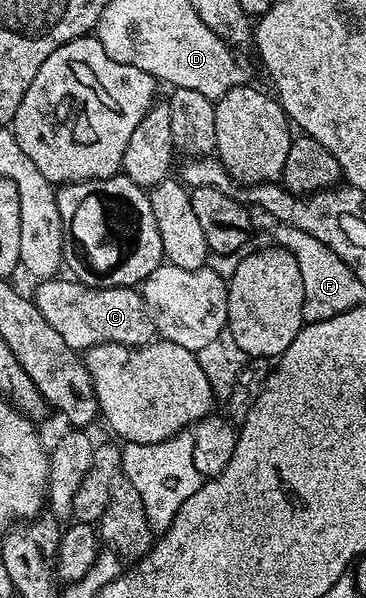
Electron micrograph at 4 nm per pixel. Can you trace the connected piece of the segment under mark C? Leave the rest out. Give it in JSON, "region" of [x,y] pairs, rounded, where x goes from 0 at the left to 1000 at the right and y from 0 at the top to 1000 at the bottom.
{"region":[[[148,462],[104,470],[101,487],[85,492],[90,507],[107,515],[117,535],[183,569],[197,585],[230,589],[284,572],[311,572],[328,579],[404,579],[421,570],[423,554],[396,503],[372,483],[328,478],[325,482],[260,482],[235,478],[197,463]]]}

